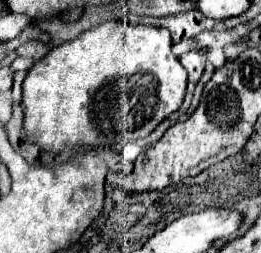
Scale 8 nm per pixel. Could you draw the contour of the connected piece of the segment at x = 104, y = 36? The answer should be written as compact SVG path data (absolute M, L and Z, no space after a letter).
M107 20L81 32L75 40L53 48L45 58L33 64L23 82L23 128L27 138L43 150L63 150L67 146L115 146L123 136L127 136L127 140L149 136L161 120L181 106L185 88L187 70L171 52L169 30Z

